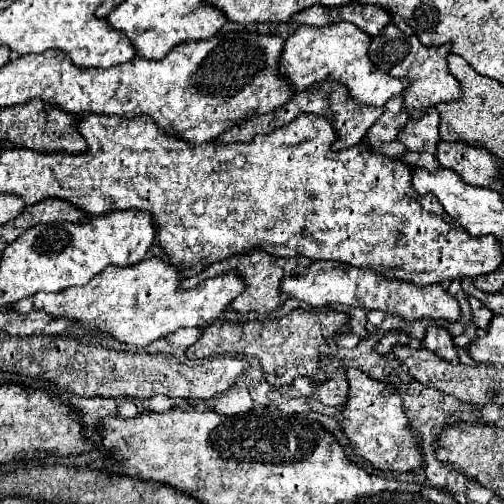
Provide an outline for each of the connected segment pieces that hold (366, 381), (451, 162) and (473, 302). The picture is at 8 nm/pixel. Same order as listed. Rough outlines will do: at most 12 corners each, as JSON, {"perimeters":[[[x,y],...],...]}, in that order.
{"perimeters":[[[349,369],[341,429],[381,471],[423,465],[401,397]],[[439,141],[435,157],[467,185],[501,193],[487,149]],[[469,297],[473,323],[487,329],[493,313],[479,299]]]}

